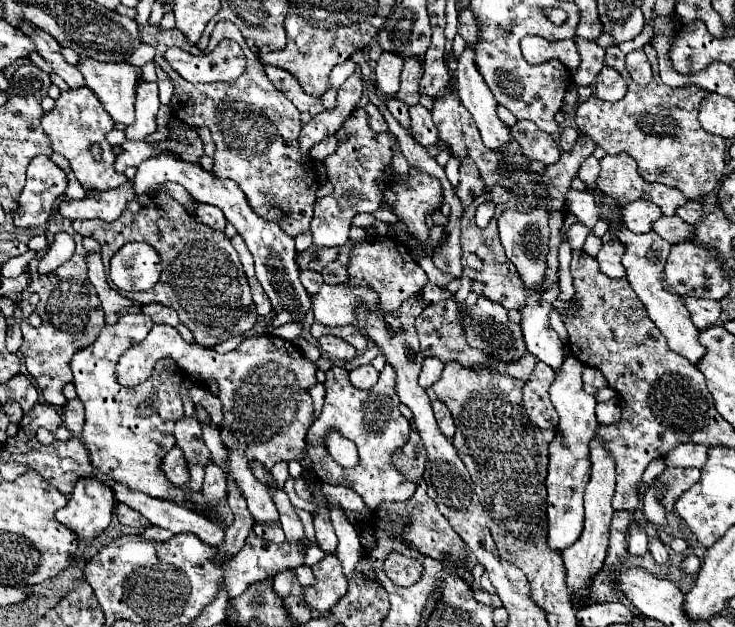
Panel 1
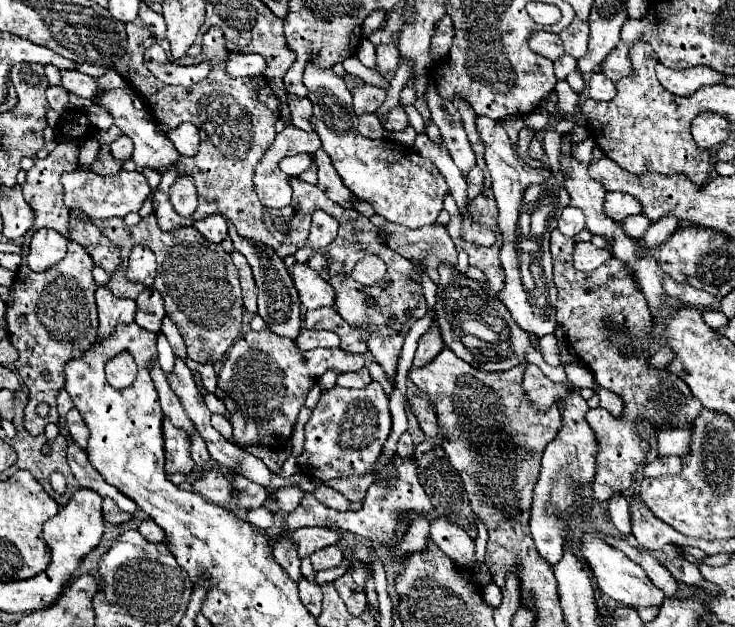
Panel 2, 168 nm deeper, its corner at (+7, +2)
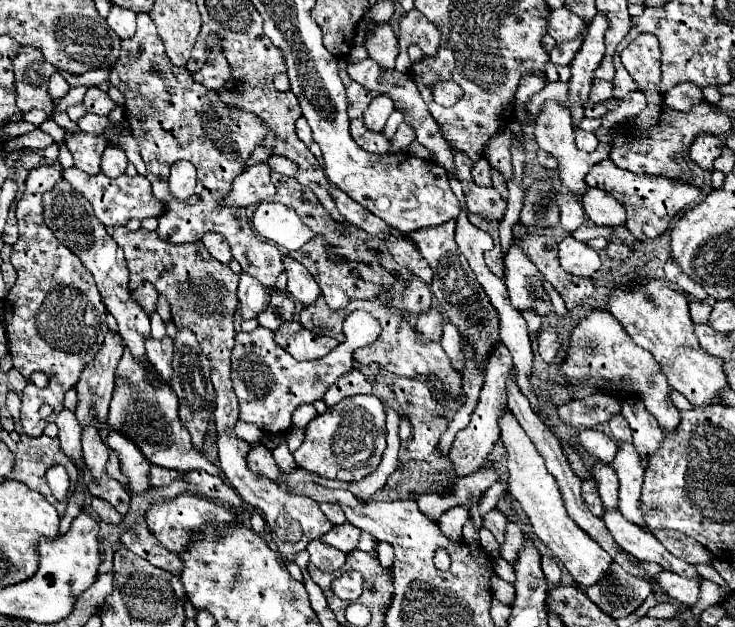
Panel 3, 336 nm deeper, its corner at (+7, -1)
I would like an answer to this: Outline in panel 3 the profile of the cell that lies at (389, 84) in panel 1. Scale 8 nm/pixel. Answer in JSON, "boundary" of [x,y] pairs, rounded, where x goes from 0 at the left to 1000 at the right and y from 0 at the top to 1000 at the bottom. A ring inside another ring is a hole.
{"boundary":[[[531,35],[512,38],[509,48],[498,57],[498,83],[501,89],[520,108],[536,108],[536,96],[541,89],[541,64],[531,41]]]}

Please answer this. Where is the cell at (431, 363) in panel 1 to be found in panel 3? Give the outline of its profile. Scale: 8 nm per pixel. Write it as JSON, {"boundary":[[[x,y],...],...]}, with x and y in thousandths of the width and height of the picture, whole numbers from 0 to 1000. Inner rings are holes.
{"boundary":[[[585,491],[582,498],[571,501],[569,504],[569,514],[566,514],[566,526],[571,533],[574,542],[588,542],[588,545],[599,545],[601,542],[601,501],[593,494],[593,491]]]}

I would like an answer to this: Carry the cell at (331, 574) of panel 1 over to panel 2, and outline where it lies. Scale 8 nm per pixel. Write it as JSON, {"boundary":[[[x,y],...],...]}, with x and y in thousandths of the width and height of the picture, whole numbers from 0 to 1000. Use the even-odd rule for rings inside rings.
{"boundary":[[[446,869],[435,879],[427,879],[427,885],[422,885],[422,895],[427,907],[454,907],[465,898],[465,879],[457,869]]]}

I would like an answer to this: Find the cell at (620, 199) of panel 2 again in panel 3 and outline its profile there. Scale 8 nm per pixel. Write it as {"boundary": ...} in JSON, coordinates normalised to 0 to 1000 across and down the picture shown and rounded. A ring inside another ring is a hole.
{"boundary":[[[800,300],[789,319],[797,344],[811,360],[838,360],[841,354],[849,357],[852,335],[846,335],[846,325],[838,316],[830,316],[830,309],[824,309],[822,303]]]}

